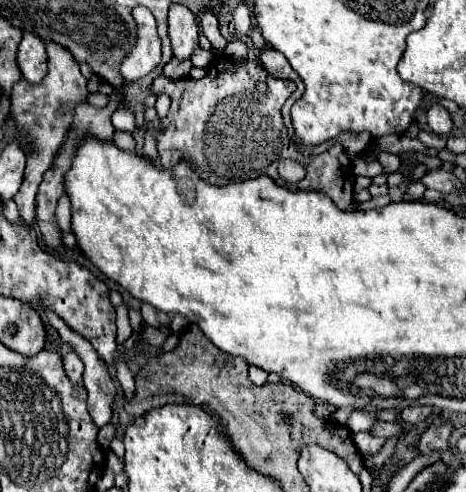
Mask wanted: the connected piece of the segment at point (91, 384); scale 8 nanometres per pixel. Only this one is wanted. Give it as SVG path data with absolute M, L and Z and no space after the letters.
M42 305L46 317L50 319L50 325L60 333L60 339L72 347L76 355L84 361L84 385L88 389L88 411L92 415L92 421L98 427L104 427L112 421L112 403L116 397L114 381L106 369L106 365L100 361L98 353L92 349L92 345L80 337L76 331L72 331L52 309Z

